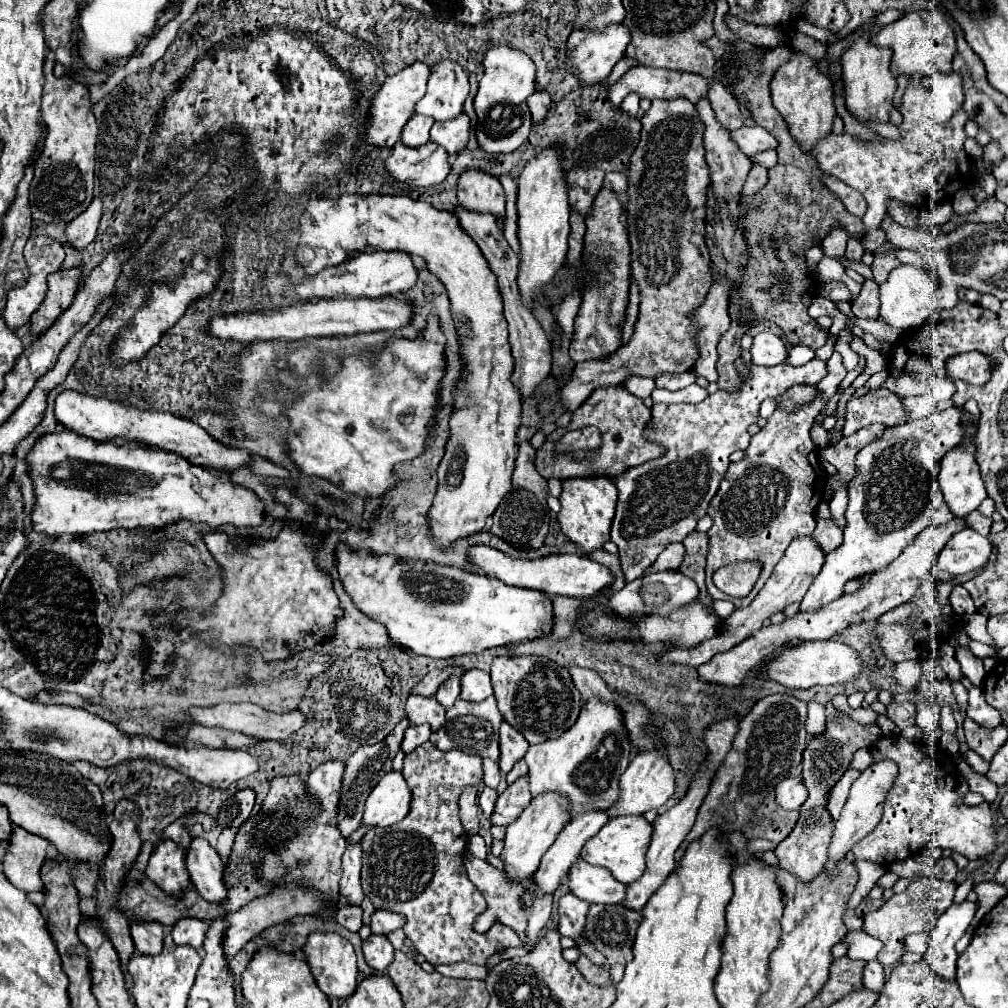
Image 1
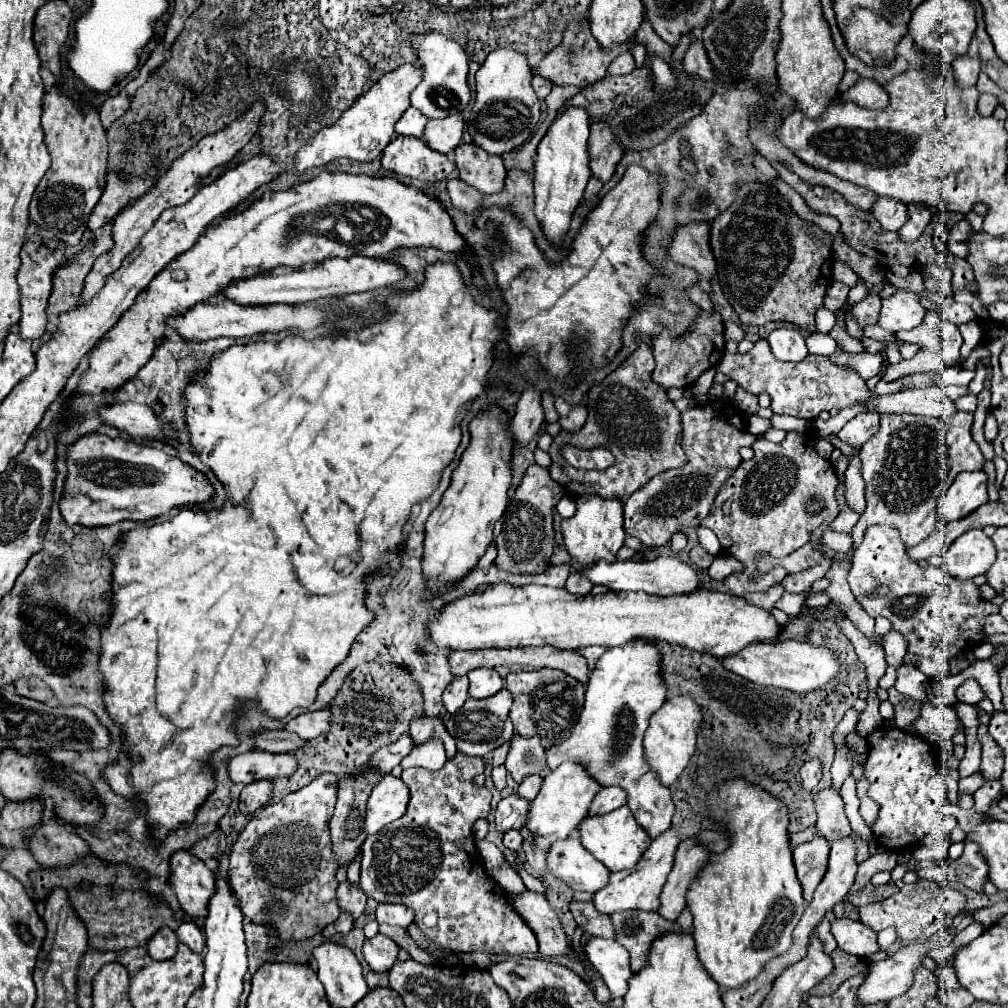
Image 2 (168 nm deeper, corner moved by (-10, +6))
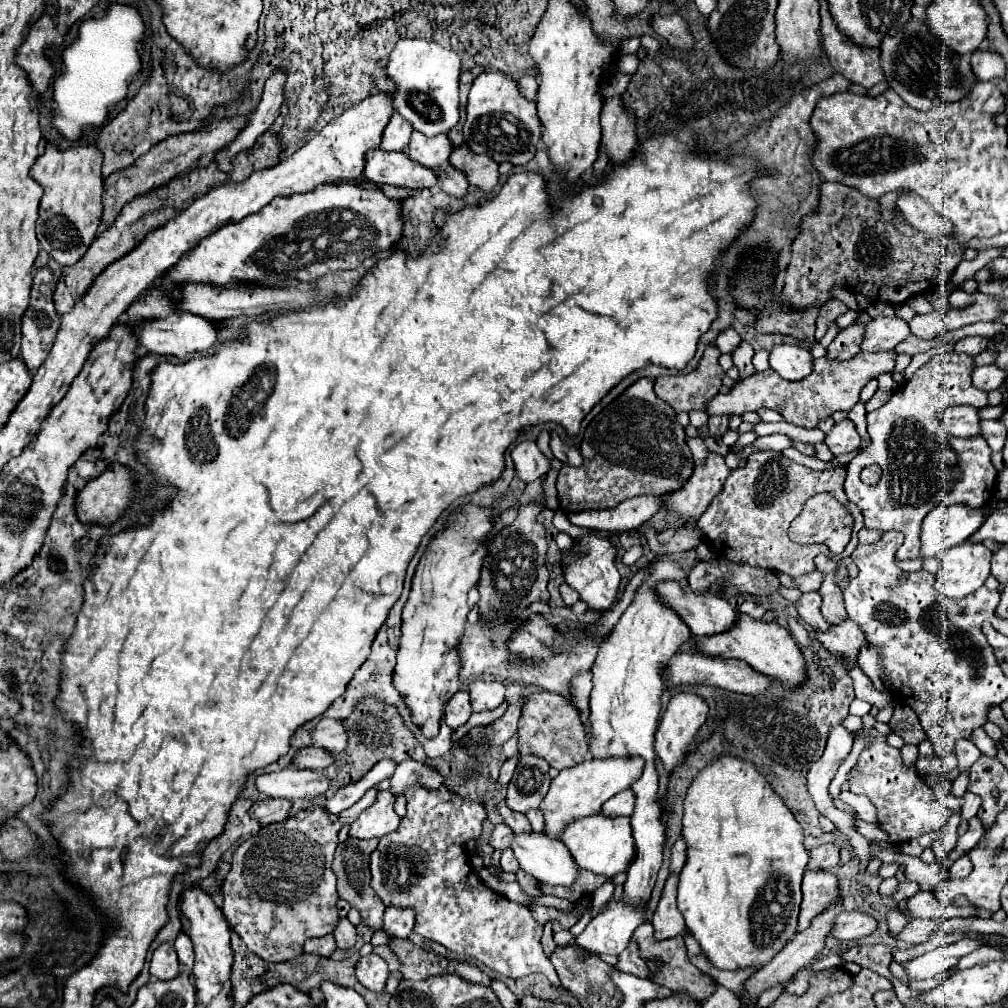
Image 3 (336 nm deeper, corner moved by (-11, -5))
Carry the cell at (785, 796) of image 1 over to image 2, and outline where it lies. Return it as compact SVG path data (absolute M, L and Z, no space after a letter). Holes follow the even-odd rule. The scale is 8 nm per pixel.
M819 760L805 762L803 768L799 770L799 774L801 774L803 790L805 790L805 792L813 792L813 788L815 788L817 782L821 780L821 762L819 762Z

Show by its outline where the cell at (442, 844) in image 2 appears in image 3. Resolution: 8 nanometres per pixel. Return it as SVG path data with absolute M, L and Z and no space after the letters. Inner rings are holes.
M412 787L412 791L408 791L406 795L406 801L408 801L408 813L402 819L400 827L394 833L382 837L380 845L370 855L372 889L382 899L382 903L386 907L412 907L416 911L414 931L424 939L436 941L458 955L476 957L480 963L498 971L504 977L520 979L536 971L544 973L552 983L552 987L562 993L564 987L556 975L556 969L550 963L550 959L544 955L540 945L542 925L534 921L528 907L508 901L504 895L502 895L502 907L498 907L500 895L482 883L482 879L478 877L478 873L474 873L468 861L468 851L464 843L480 837L482 821L486 819L486 809L480 803L462 799L444 787L432 791L424 787Z

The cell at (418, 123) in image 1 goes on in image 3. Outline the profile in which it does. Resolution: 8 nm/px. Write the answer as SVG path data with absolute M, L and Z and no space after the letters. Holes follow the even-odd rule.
M392 113L388 127L382 133L380 149L382 151L404 151L408 147L408 139L412 131L414 131L412 125L404 117L400 117L398 113Z

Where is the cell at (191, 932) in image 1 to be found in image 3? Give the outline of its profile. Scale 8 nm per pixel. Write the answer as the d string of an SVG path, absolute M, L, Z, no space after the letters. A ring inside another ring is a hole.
M180 933L180 935L176 937L174 949L176 949L176 953L178 953L178 961L180 961L184 967L192 969L192 965L194 965L194 947L192 947L192 941L190 941L190 937L188 937L186 933Z

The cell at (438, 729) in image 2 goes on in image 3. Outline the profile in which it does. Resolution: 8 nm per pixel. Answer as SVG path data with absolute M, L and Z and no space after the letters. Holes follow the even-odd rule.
M406 759L400 763L390 777L390 793L394 797L404 795L406 789L414 785L422 785L424 789L438 789L442 785L442 775L436 769L430 769L426 763L416 763L412 759Z

